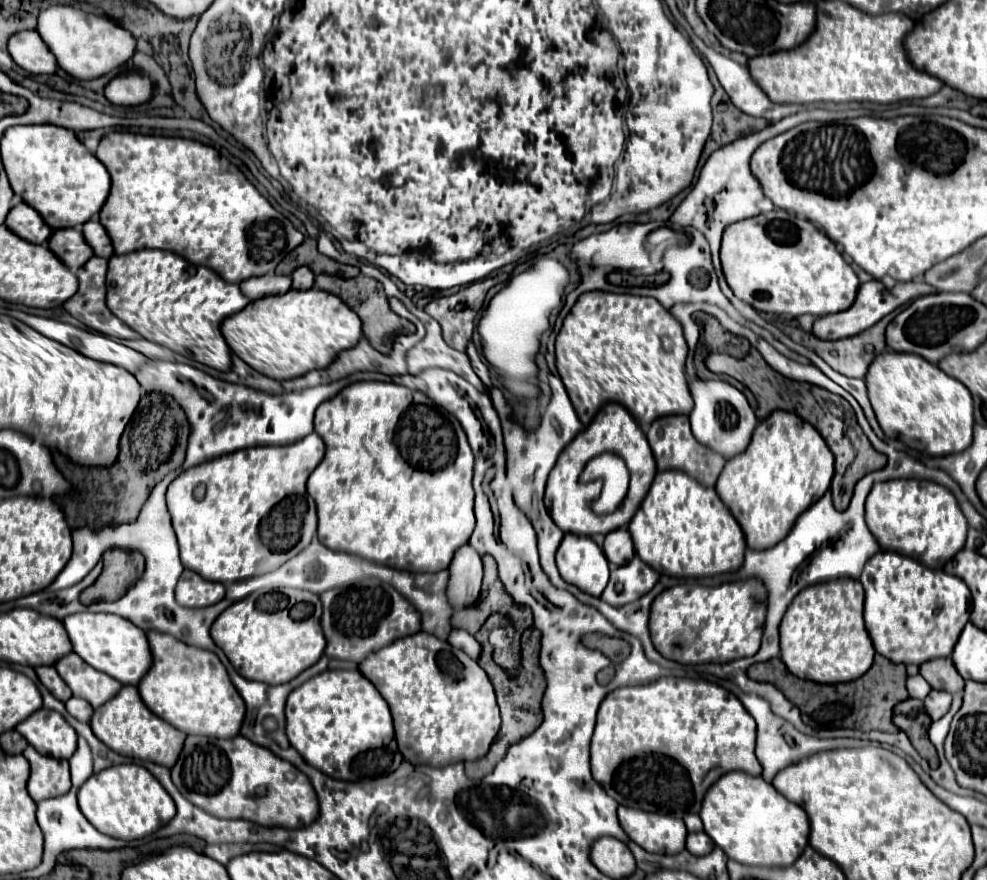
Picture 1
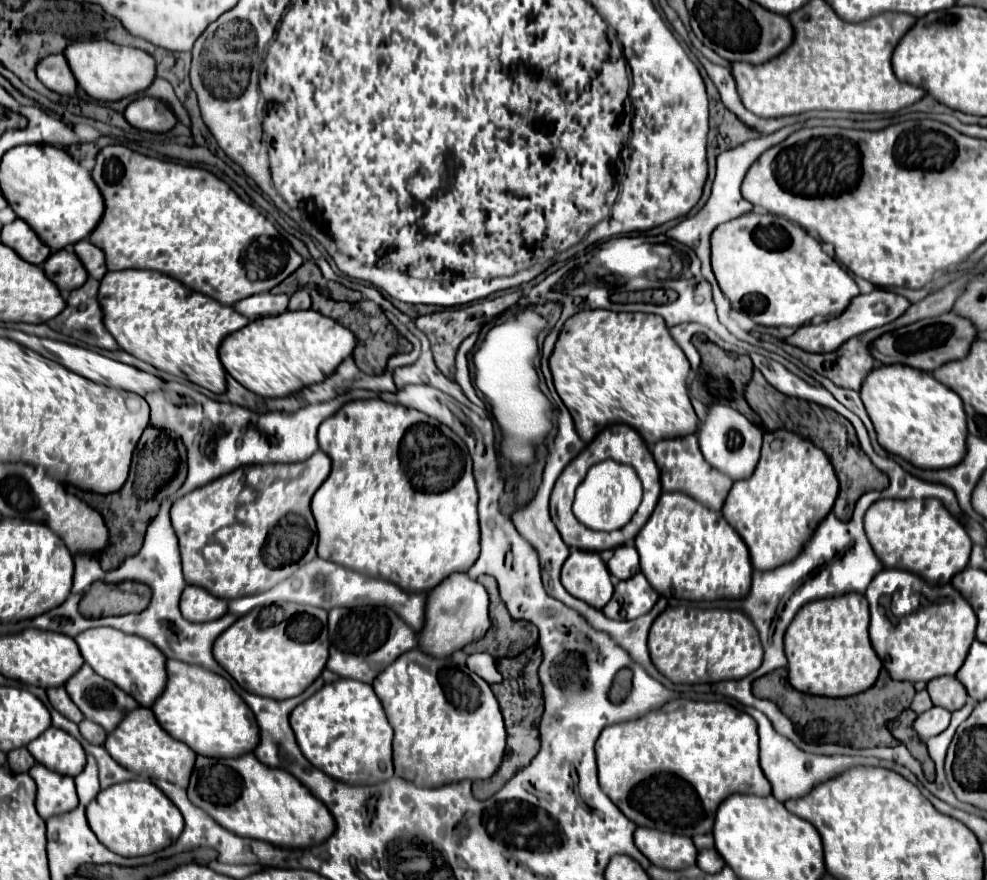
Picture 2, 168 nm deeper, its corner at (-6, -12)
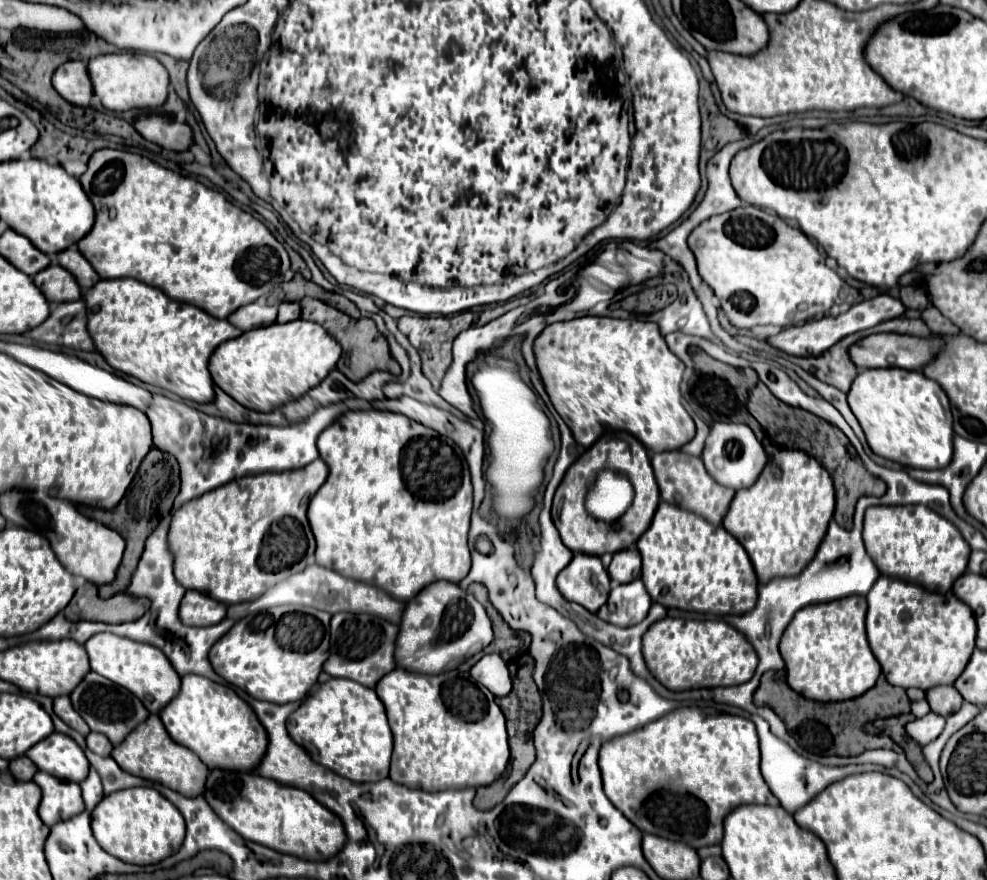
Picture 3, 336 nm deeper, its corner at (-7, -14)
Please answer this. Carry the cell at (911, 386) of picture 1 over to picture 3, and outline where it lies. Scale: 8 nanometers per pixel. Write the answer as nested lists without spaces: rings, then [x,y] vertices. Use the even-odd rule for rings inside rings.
[[[861,370],[847,392],[849,408],[861,424],[873,454],[911,468],[945,468],[953,456],[953,416],[949,398],[919,370]]]

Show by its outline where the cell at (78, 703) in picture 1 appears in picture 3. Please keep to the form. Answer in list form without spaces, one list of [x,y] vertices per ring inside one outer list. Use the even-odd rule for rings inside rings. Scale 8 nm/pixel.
[[[91,732],[87,736],[87,748],[93,750],[95,754],[99,754],[99,756],[111,756],[113,744],[107,740],[107,736],[103,736],[99,732]]]

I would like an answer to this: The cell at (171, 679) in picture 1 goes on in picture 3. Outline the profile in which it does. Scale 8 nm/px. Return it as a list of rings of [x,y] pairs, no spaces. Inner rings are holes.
[[[197,674],[181,678],[181,692],[163,710],[161,720],[169,736],[193,750],[209,768],[251,772],[259,766],[267,750],[267,732],[253,708],[241,700],[231,686],[205,680]]]

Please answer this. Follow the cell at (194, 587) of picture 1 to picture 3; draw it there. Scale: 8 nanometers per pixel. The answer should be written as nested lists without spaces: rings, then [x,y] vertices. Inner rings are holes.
[[[187,590],[179,606],[179,618],[185,626],[213,626],[225,618],[227,606],[197,590]]]

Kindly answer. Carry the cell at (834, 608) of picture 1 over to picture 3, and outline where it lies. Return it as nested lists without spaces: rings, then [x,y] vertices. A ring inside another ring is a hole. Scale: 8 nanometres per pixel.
[[[863,596],[801,608],[785,628],[779,644],[787,664],[787,684],[801,696],[817,702],[851,700],[873,688],[881,675],[881,666],[867,644],[865,614],[867,600]]]

